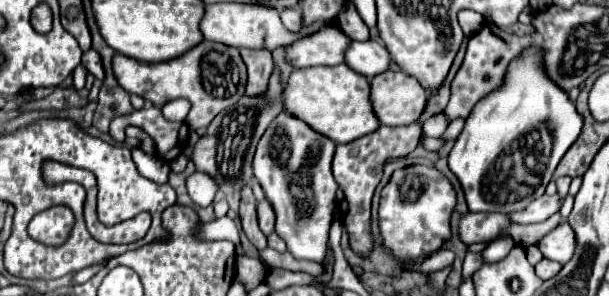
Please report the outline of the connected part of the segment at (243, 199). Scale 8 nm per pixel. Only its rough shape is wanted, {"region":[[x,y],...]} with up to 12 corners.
{"region":[[252,187],[240,191],[240,221],[256,249],[266,249],[258,229]]}

